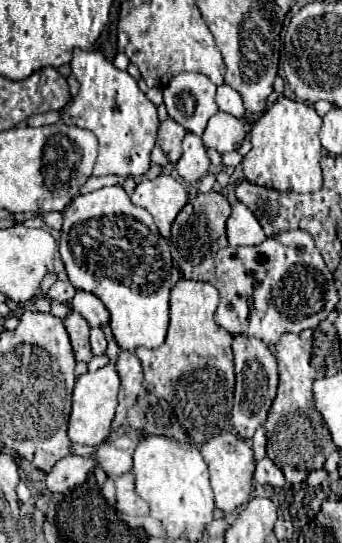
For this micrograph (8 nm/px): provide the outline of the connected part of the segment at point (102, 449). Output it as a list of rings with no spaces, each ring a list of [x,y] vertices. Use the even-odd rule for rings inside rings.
[[[122,435],[102,443],[96,451],[96,457],[104,465],[104,471],[108,475],[122,475],[132,469],[132,455],[136,445],[138,443],[134,439],[130,439],[128,435]]]

